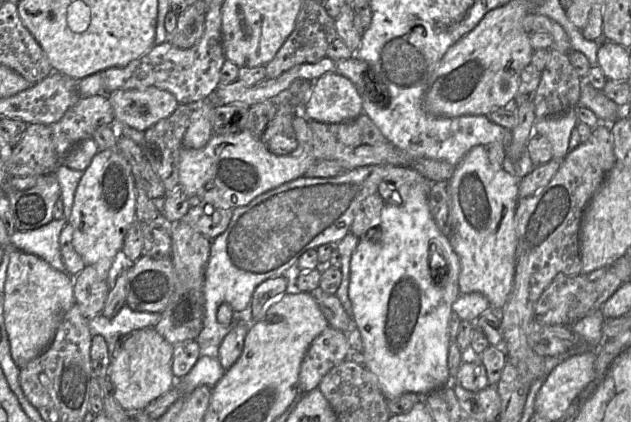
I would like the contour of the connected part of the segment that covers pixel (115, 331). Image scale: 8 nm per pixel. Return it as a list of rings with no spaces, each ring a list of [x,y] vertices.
[[[125,304],[113,318],[100,314],[89,319],[89,326],[92,335],[104,337],[111,358],[115,349],[121,345],[123,337],[138,329],[155,327],[160,319],[160,313],[134,311]]]

